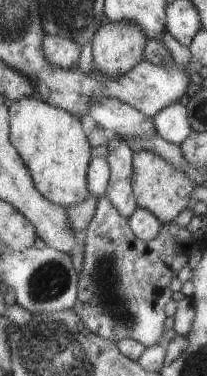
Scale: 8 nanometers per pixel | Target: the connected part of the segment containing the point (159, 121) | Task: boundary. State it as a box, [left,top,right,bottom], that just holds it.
[153,101,191,145]

